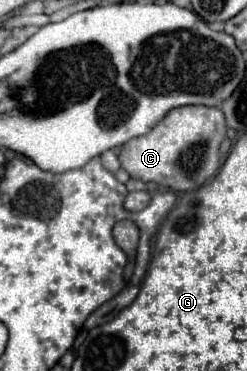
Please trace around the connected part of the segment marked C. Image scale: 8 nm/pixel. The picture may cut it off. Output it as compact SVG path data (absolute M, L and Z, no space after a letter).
M185 105L171 109L147 135L127 141L119 151L121 167L145 183L155 181L173 191L191 191L201 187L219 169L219 145L227 127L219 107Z

